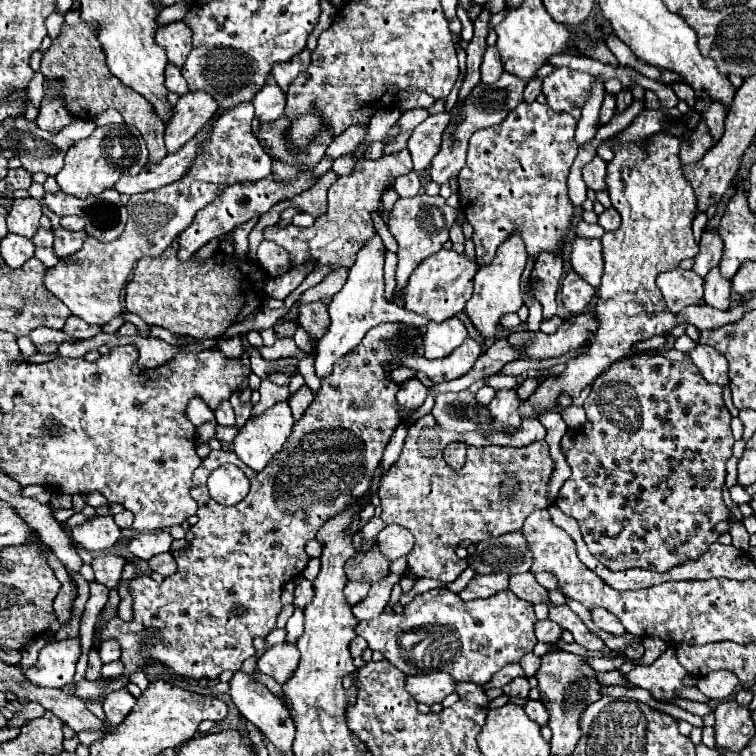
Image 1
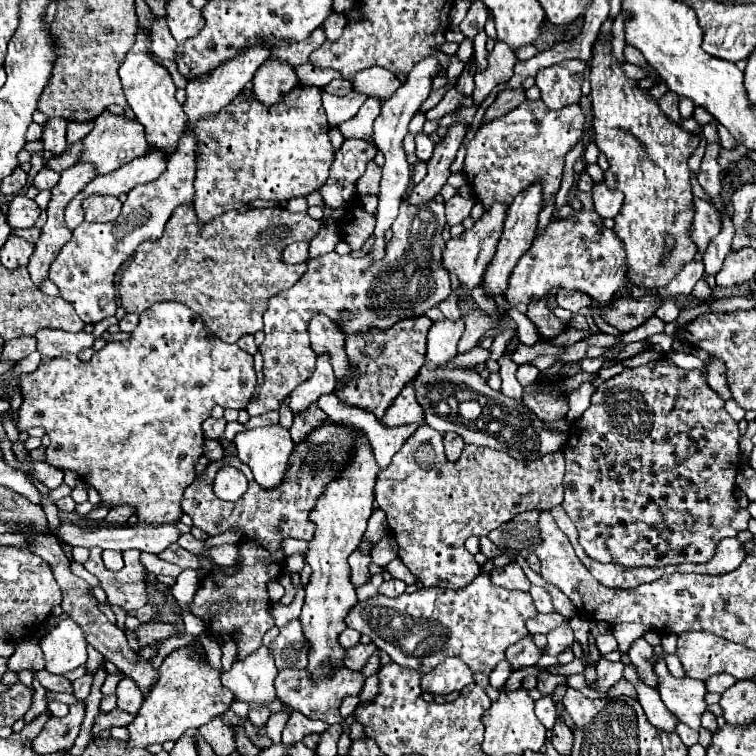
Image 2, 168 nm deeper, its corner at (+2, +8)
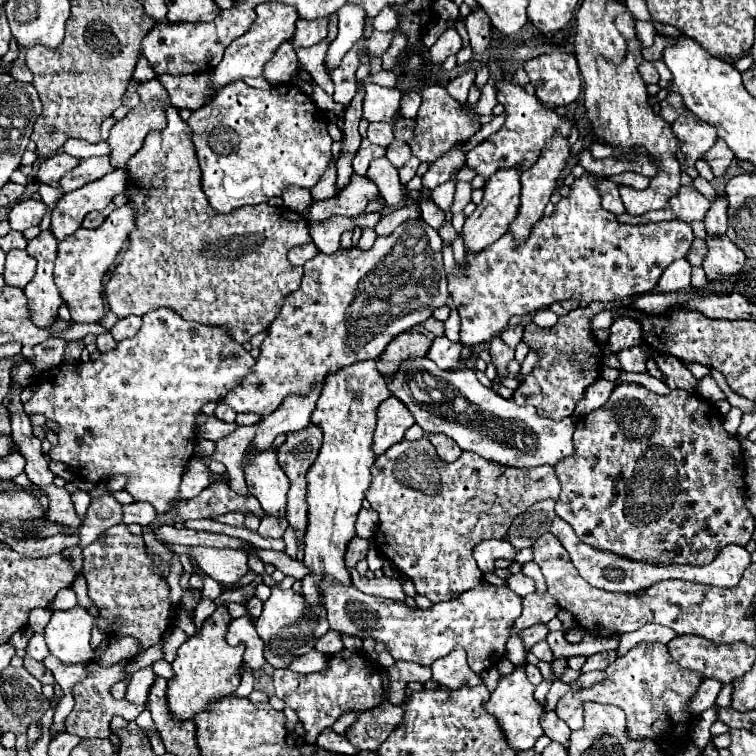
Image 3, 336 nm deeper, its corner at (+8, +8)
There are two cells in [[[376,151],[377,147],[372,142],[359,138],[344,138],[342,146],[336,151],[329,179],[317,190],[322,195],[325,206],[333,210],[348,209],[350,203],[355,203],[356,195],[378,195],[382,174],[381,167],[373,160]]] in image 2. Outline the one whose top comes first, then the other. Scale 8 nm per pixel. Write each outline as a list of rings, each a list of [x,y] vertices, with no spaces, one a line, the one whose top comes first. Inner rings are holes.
[[[344,138],[342,146],[336,151],[335,159],[330,168],[329,179],[326,180],[323,187],[319,187],[317,191],[323,197],[323,204],[333,210],[348,209],[350,203],[355,203],[355,185],[358,179],[365,172],[367,164],[374,159],[377,147],[372,142],[367,142],[359,138]]]
[[[374,160],[367,164],[365,172],[355,185],[355,194],[363,195],[378,195],[381,183],[381,167],[378,167]]]

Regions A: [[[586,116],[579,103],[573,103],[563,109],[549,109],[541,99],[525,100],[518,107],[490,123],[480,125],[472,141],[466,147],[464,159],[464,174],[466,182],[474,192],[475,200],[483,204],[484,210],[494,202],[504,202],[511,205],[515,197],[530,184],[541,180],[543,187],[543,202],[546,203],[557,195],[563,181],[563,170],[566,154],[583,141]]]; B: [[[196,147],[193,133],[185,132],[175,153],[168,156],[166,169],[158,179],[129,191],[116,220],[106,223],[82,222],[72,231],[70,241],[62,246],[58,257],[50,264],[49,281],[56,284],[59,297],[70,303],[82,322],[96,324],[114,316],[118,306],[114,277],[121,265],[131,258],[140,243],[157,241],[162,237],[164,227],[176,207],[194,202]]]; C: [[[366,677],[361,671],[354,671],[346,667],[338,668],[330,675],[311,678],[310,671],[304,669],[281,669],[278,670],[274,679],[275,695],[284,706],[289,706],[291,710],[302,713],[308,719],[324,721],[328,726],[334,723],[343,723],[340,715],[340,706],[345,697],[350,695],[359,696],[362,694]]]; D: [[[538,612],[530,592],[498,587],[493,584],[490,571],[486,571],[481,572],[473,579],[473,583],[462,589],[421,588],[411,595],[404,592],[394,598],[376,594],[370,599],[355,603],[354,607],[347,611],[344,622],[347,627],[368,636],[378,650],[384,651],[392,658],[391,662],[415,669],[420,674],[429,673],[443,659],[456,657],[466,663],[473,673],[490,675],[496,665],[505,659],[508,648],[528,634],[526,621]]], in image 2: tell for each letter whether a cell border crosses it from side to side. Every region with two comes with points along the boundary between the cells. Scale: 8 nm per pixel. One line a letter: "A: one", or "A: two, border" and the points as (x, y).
A: one
B: one
C: one
D: one

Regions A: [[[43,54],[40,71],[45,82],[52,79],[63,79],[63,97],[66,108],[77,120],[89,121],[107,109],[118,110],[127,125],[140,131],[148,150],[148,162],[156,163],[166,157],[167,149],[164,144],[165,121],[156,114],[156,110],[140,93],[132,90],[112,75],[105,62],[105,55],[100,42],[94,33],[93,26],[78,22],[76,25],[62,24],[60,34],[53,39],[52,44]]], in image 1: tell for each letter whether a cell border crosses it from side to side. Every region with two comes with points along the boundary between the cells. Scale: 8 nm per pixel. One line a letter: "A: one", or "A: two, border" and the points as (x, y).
A: one

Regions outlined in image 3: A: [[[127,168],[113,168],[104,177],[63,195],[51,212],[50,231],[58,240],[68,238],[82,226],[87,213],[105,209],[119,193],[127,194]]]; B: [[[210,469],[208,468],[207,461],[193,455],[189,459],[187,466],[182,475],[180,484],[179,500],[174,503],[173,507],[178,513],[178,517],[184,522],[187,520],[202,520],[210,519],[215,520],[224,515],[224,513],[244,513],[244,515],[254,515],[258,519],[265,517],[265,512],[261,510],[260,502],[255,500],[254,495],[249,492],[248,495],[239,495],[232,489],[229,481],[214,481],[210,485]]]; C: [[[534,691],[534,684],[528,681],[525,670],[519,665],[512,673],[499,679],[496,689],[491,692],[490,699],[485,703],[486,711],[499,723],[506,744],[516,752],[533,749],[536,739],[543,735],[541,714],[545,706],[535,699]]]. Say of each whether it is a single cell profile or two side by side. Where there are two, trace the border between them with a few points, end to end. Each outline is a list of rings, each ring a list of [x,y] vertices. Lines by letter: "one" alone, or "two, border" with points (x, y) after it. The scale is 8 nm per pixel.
A: one
B: two, border (209, 484), (198, 494), (190, 498), (179, 499)
C: one

